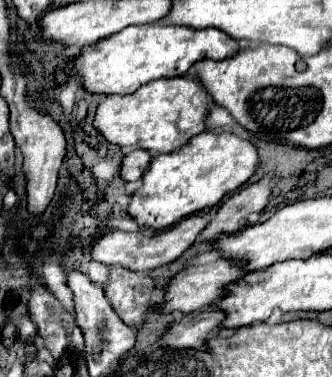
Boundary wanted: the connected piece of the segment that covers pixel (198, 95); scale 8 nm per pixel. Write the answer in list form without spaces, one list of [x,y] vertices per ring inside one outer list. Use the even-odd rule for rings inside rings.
[[[180,76],[180,78],[164,78],[154,80],[150,84],[140,86],[140,90],[126,94],[126,96],[108,96],[100,102],[96,110],[94,126],[98,132],[112,144],[118,144],[122,148],[130,146],[136,148],[136,144],[144,150],[134,150],[124,156],[122,160],[122,178],[132,182],[140,180],[144,172],[148,170],[152,156],[174,152],[182,148],[192,136],[206,130],[206,118],[212,104],[212,96],[206,92],[206,88],[200,84],[198,78]]]

